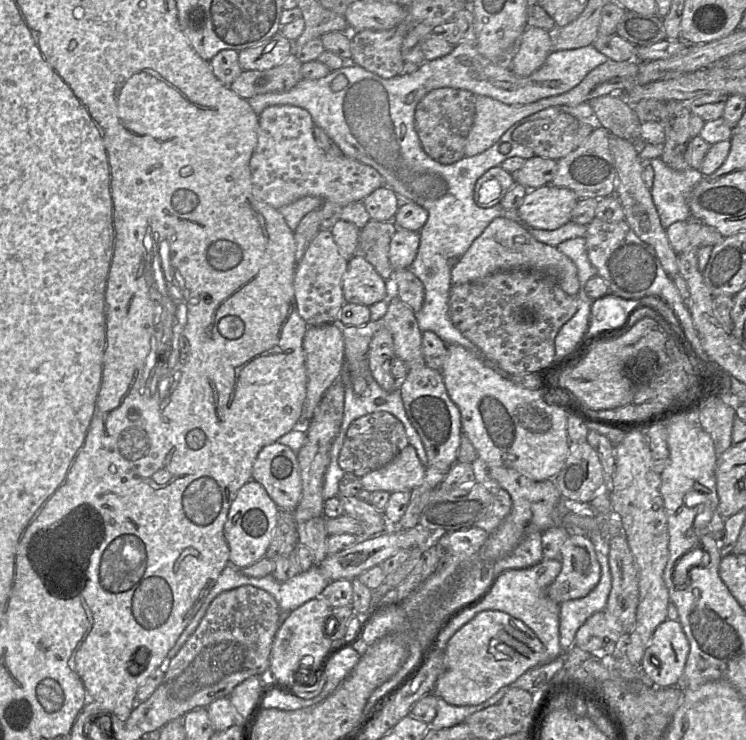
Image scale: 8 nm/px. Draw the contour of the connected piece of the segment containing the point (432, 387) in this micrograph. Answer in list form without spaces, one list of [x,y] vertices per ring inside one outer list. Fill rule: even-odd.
[[[427,365],[411,368],[399,383],[399,389],[407,416],[424,445],[428,465],[440,470],[450,470],[457,462],[461,443],[461,415],[447,393],[441,372]]]

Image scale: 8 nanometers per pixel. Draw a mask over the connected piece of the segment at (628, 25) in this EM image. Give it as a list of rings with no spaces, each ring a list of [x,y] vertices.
[[[626,11],[617,27],[616,35],[635,47],[644,47],[666,39],[662,18]]]

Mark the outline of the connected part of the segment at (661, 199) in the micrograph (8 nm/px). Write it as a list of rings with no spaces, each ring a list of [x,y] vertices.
[[[661,158],[648,160],[645,164],[649,164],[654,171],[650,192],[662,227],[666,230],[675,222],[690,219],[690,196],[704,175],[692,167],[674,170]]]

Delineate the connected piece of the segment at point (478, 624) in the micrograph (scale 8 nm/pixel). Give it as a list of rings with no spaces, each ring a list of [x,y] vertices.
[[[483,610],[449,640],[444,671],[436,683],[435,693],[453,706],[479,705],[529,669],[552,660],[537,635],[521,620],[503,611]]]

